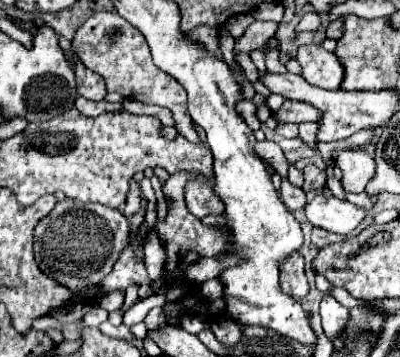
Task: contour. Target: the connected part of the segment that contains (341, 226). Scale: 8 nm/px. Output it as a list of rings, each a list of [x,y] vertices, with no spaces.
[[[316,194],[312,202],[304,206],[304,214],[314,228],[322,228],[334,234],[350,234],[366,218],[366,212],[348,200],[338,200],[336,196],[326,198]]]

